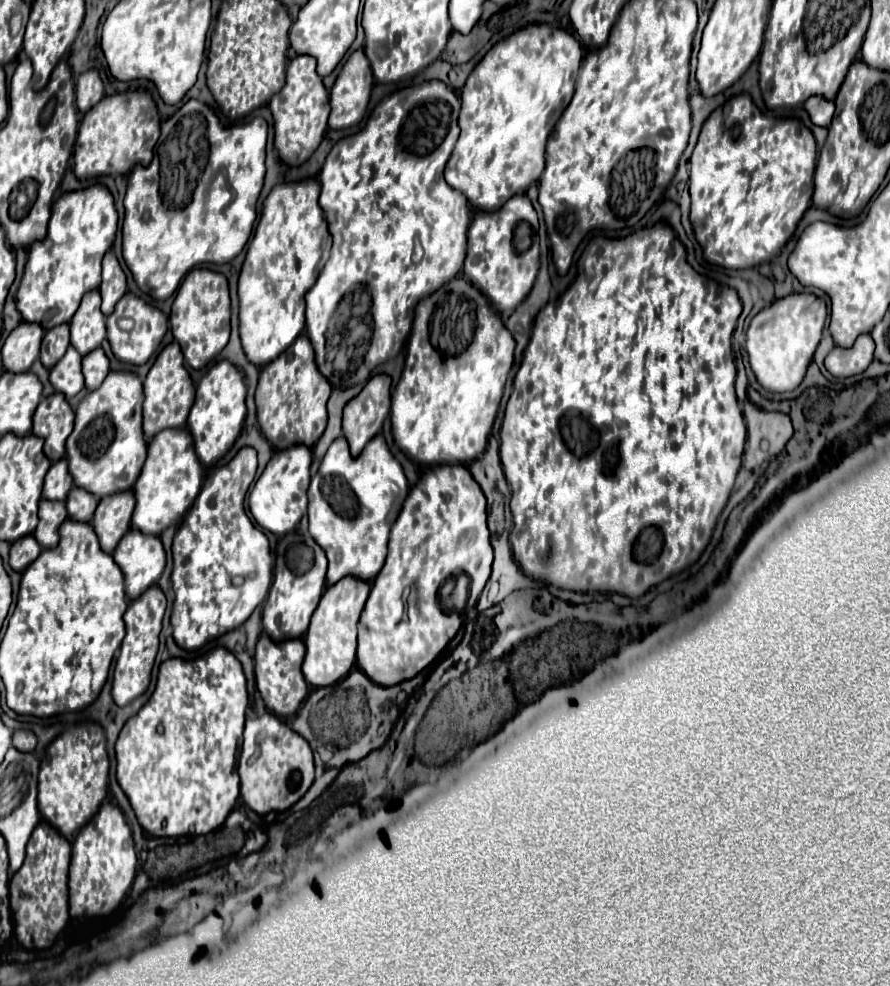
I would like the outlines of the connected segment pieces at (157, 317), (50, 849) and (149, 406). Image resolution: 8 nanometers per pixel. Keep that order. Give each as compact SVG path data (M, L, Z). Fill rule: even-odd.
M127 292L127 294L117 302L115 312L107 318L107 340L109 340L111 350L113 350L113 354L115 354L117 360L127 362L127 364L141 366L141 364L145 364L145 362L153 356L153 352L159 348L159 344L161 344L161 340L163 340L167 328L169 328L169 320L167 320L167 316L165 316L159 308L155 308L155 306L143 302L141 298L137 298L135 294L129 294L129 292ZM119 318L131 318L131 320L135 322L133 330L129 330L129 332L121 330L121 328L117 326L117 320L119 320Z
M41 822L29 838L27 856L21 870L15 872L9 882L9 900L11 900L15 936L29 950L49 948L69 920L69 906L67 906L69 858L71 858L69 842L51 824Z
M177 342L163 348L157 356L155 364L151 366L147 378L143 382L143 434L144 438L151 440L157 432L165 428L183 428L189 416L189 408L195 400L195 386L191 382L189 372L183 366L183 354Z

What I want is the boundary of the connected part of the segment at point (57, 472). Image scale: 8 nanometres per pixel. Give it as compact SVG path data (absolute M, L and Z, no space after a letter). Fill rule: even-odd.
M61 458L55 462L47 476L45 476L45 486L43 486L43 498L47 500L65 500L69 490L73 488L73 478L67 470L67 460Z

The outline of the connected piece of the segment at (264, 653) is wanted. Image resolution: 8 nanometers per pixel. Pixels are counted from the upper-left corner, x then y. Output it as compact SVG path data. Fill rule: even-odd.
M265 632L261 634L257 642L257 652L255 652L255 682L257 690L267 706L269 712L275 716L287 718L295 716L297 710L301 708L305 696L309 694L309 686L303 678L301 664L305 658L305 644L303 640L285 640L285 642L273 642Z

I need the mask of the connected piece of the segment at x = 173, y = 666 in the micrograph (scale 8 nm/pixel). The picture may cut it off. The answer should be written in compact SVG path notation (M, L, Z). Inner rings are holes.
M215 648L215 652L199 658L199 666L195 666L195 662L181 660L181 658L169 658L161 664L159 680L157 680L157 688L155 688L153 696L133 718L129 718L125 722L125 726L123 726L123 730L121 730L117 739L117 744L115 744L117 782L123 788L125 796L129 798L131 808L135 810L135 816L137 816L137 820L139 820L139 824L145 832L149 832L151 836L157 836L157 838L161 838L161 836L187 836L187 834L199 836L199 834L207 834L207 832L219 828L225 822L225 818L229 816L231 808L235 806L235 802L240 795L240 778L235 769L235 752L237 752L237 741L238 747L241 745L247 706L249 706L249 700L247 700L247 688L245 688L245 676L243 676L241 664L227 648Z

